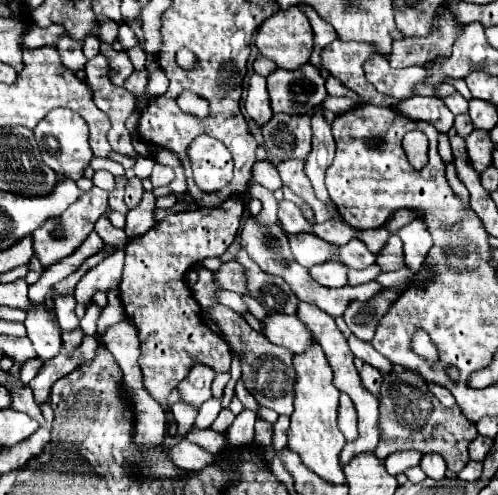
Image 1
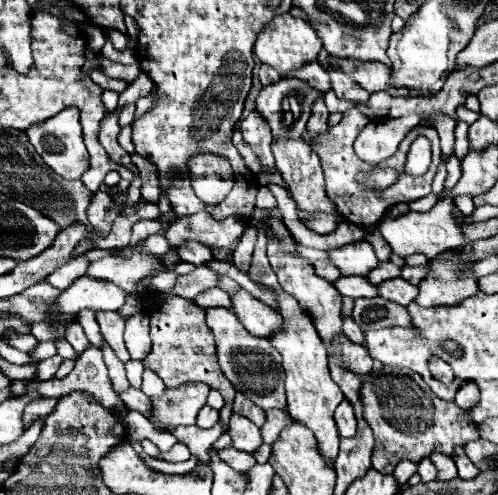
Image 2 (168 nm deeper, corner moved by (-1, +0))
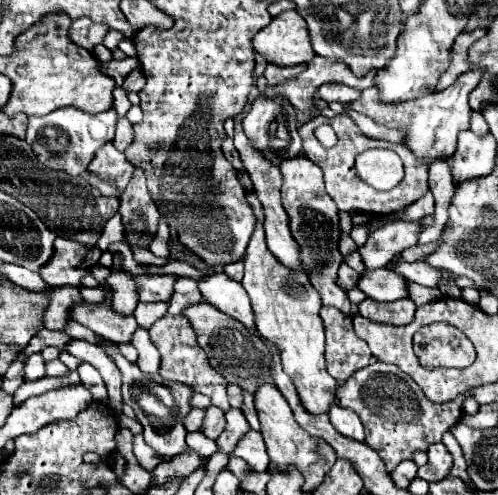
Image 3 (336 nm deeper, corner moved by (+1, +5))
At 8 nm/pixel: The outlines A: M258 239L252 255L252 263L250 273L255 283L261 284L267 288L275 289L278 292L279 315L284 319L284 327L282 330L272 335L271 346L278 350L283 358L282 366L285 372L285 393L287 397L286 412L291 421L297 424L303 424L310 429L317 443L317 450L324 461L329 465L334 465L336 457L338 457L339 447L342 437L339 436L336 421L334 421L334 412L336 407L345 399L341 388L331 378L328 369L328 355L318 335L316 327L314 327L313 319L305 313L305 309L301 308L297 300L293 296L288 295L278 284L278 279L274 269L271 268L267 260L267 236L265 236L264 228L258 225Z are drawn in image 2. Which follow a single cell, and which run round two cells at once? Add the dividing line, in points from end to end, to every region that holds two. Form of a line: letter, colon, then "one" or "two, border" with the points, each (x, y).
A: one

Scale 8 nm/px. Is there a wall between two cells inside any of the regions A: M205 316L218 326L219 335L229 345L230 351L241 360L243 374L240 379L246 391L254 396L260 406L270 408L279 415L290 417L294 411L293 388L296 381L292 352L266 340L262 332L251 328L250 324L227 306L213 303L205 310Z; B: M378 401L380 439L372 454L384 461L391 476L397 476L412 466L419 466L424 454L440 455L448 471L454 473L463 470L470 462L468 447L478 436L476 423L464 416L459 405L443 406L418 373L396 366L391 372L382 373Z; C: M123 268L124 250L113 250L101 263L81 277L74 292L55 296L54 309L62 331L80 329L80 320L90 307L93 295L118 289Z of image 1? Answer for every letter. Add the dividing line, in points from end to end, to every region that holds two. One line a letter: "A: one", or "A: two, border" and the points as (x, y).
A: one
B: two, border (422, 454), (416, 450), (400, 450), (394, 451), (383, 460)
C: two, border (72, 293), (74, 314), (79, 320)

